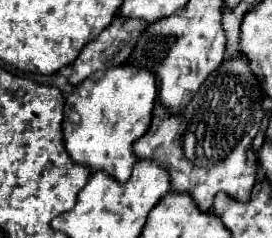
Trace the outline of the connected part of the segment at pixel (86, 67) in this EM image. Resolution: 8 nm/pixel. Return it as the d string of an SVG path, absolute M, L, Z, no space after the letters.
M114 18L106 30L82 48L74 62L76 72L68 80L76 86L76 82L82 82L96 70L108 70L124 64L146 26L148 22L136 18Z

